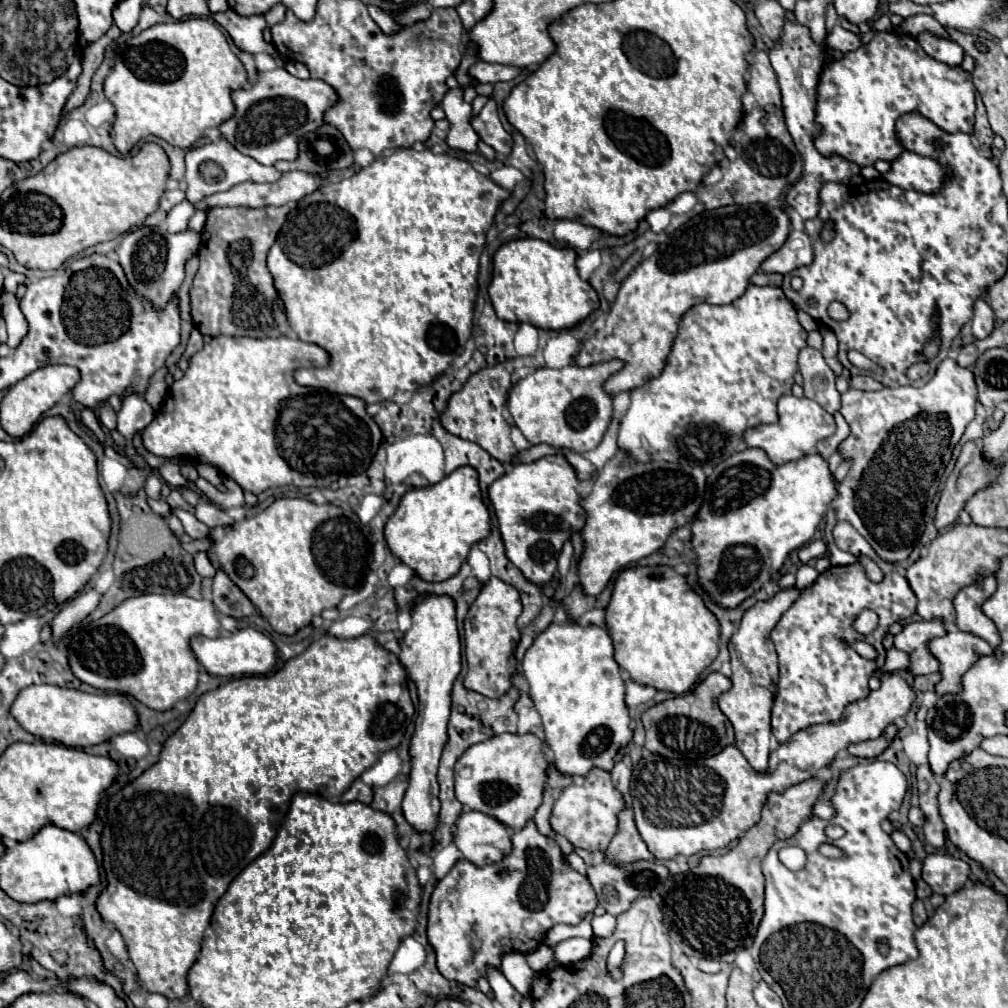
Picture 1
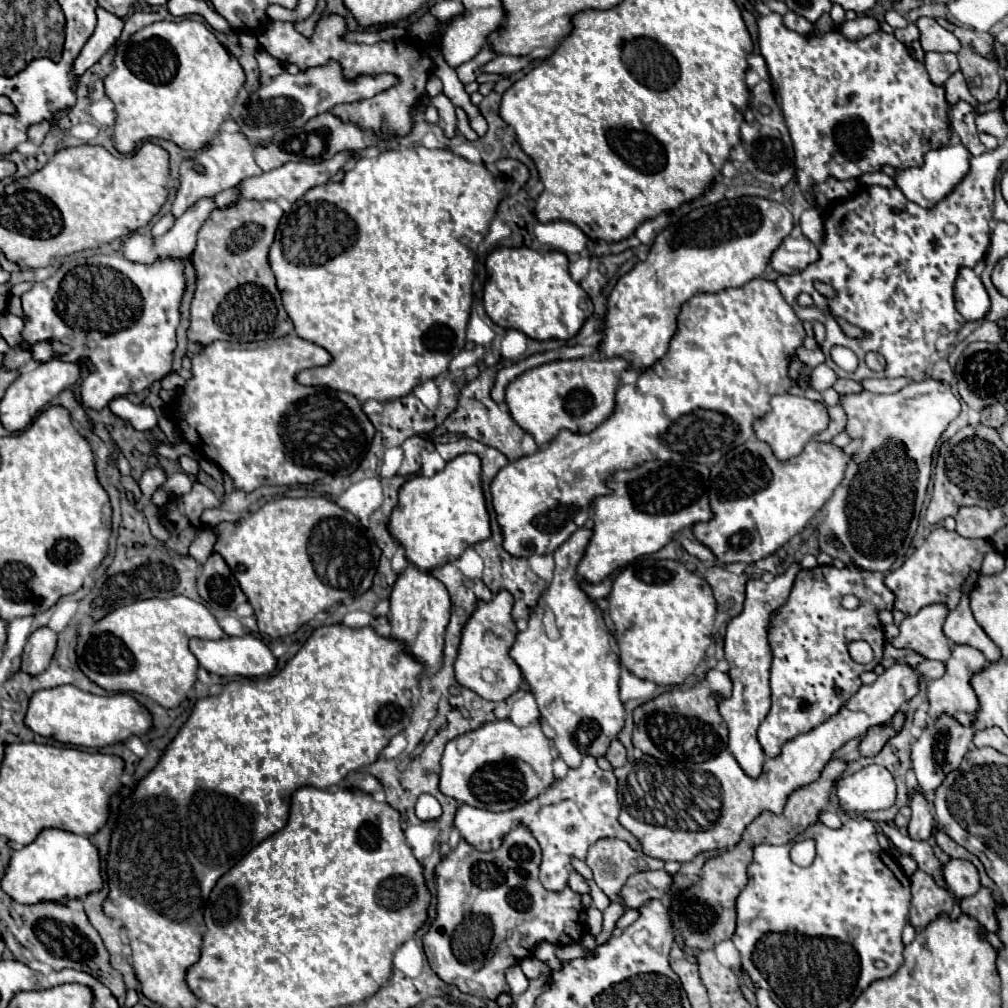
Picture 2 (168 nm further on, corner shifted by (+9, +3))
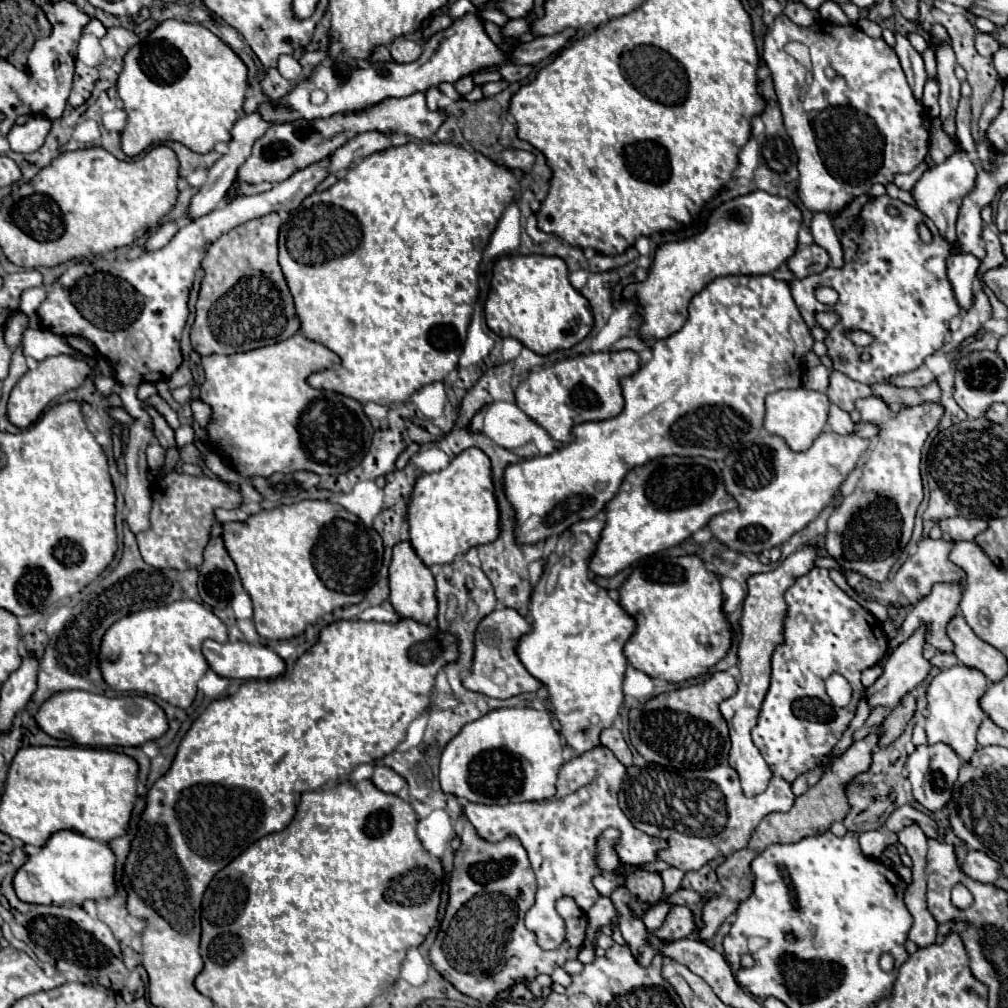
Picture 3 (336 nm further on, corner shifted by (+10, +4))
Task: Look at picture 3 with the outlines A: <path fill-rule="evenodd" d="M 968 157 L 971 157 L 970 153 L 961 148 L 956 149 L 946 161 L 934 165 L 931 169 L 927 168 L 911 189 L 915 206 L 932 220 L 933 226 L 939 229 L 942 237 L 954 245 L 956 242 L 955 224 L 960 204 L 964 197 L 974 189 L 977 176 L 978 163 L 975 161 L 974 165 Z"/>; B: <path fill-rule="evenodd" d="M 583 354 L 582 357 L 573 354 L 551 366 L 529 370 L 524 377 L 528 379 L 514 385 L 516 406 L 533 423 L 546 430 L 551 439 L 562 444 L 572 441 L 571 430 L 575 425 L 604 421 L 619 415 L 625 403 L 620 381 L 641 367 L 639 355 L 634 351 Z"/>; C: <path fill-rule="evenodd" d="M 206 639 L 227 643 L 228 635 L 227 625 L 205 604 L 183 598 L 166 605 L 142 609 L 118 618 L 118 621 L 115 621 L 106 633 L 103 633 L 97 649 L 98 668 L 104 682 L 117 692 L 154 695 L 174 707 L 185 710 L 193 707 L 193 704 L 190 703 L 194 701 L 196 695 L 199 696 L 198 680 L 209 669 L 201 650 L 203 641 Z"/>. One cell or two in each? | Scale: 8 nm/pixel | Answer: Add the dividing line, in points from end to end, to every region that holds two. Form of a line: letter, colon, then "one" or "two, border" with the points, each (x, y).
A: one
B: one
C: one

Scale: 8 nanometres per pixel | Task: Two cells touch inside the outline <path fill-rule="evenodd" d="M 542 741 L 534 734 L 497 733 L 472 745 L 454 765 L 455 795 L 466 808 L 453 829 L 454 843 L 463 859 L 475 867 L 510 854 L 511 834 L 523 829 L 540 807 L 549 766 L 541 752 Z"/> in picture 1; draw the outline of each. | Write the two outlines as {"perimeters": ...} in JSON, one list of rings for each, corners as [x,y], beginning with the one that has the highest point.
{"perimeters":[[[[502,733],[475,743],[454,765],[455,795],[462,806],[500,821],[510,832],[523,829],[543,800],[548,761],[541,752],[542,739],[534,734]]],[[[464,810],[457,818],[453,834],[463,859],[475,867],[496,863],[510,854],[512,832],[480,811]]]]}

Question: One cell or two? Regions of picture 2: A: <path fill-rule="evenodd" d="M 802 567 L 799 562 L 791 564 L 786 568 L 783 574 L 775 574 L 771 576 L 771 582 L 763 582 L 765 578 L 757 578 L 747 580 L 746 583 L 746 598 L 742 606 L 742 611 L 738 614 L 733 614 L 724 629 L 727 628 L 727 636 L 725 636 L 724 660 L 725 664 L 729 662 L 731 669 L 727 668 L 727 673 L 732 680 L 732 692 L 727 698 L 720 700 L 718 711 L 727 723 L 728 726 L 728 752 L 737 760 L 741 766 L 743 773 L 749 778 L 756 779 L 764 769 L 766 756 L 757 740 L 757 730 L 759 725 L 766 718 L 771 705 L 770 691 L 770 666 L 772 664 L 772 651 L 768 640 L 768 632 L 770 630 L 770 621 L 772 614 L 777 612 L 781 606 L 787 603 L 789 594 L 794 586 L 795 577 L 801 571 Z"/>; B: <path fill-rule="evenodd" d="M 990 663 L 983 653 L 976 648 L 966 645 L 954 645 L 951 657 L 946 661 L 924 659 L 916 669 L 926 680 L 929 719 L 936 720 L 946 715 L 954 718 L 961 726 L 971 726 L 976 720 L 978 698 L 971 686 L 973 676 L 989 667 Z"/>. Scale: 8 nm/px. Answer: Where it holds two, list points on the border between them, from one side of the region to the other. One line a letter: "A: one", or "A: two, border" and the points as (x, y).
A: one
B: two, border (944, 662), (944, 673), (939, 677), (926, 680)

